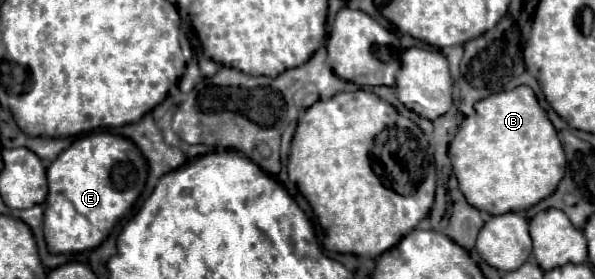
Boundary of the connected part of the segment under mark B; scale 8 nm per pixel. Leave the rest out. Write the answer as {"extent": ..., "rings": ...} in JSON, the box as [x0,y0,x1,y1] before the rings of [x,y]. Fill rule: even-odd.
{"extent":[449,85,565,215],"rings":[[[521,85],[511,91],[493,93],[481,99],[475,105],[475,111],[477,115],[481,115],[481,123],[485,125],[479,125],[477,131],[475,117],[467,117],[465,123],[459,127],[455,139],[449,143],[449,157],[453,163],[453,171],[459,179],[459,189],[465,195],[467,203],[477,207],[479,211],[487,211],[491,215],[503,215],[509,211],[527,211],[541,199],[549,197],[565,175],[565,153],[557,137],[557,131],[547,119],[545,109],[539,105],[533,89]]]}

